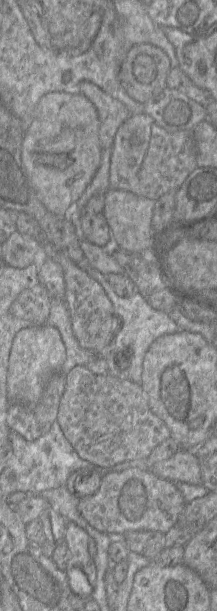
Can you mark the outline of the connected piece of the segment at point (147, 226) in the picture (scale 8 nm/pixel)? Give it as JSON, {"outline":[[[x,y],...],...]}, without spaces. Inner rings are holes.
{"outline":[[[108,189],[103,214],[111,230],[112,245],[135,253],[151,249],[155,203],[129,191]]]}

